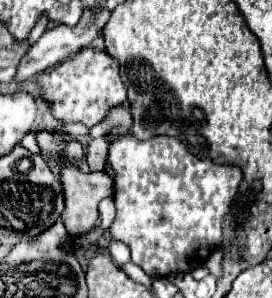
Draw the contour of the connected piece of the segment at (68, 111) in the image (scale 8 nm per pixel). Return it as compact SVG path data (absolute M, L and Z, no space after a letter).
M87 47L73 59L65 59L61 65L39 77L43 95L53 103L53 115L59 121L77 121L87 127L97 125L107 109L127 103L127 89L119 77L119 63L105 51Z

